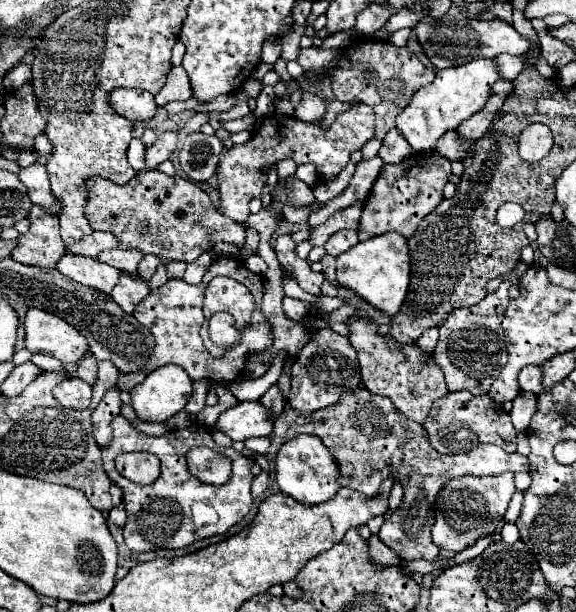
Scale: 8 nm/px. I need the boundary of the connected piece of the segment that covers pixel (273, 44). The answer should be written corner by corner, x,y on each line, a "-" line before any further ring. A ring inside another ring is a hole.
267,40
263,44
263,62
275,64
275,60
279,58
279,54
281,54
281,44
277,40

